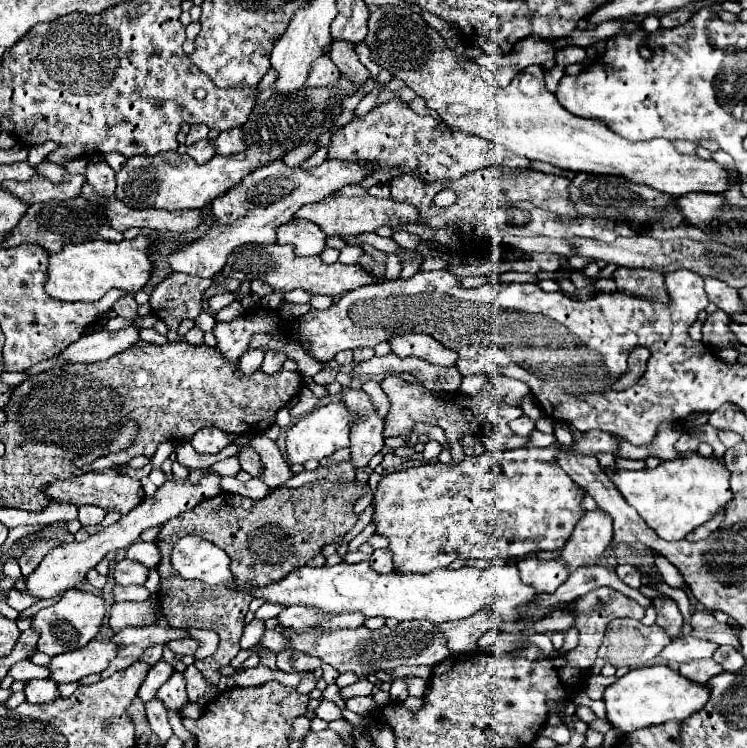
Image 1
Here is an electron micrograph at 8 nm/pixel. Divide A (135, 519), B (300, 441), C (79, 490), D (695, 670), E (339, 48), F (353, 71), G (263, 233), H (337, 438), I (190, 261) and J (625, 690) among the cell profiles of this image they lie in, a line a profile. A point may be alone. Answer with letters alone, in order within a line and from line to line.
A
B H
C
D
E F
G I
J

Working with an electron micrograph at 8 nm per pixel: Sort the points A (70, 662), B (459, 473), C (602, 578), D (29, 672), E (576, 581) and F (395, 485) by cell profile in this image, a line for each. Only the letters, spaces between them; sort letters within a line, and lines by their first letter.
A
B F
C E
D

